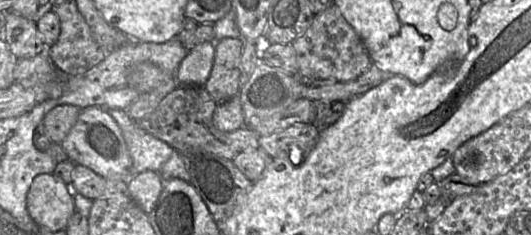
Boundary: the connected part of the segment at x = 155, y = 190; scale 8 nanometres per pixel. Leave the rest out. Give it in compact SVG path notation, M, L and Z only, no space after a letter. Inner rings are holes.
M147 170L130 178L127 188L133 201L149 214L162 192L163 180L159 172Z

